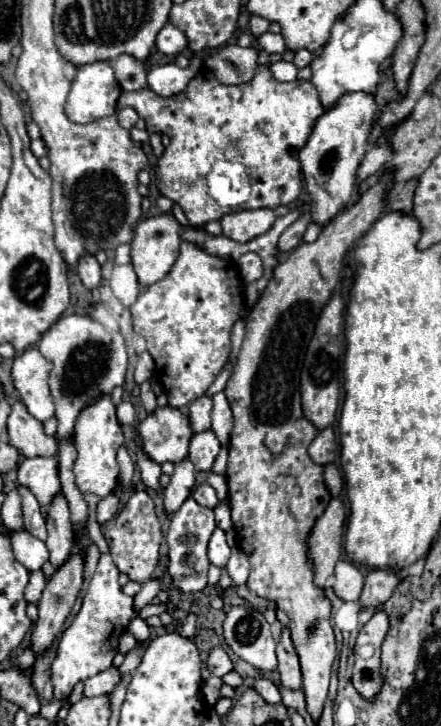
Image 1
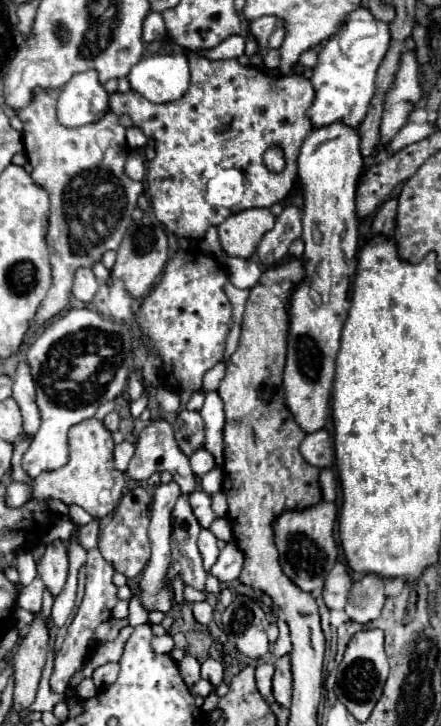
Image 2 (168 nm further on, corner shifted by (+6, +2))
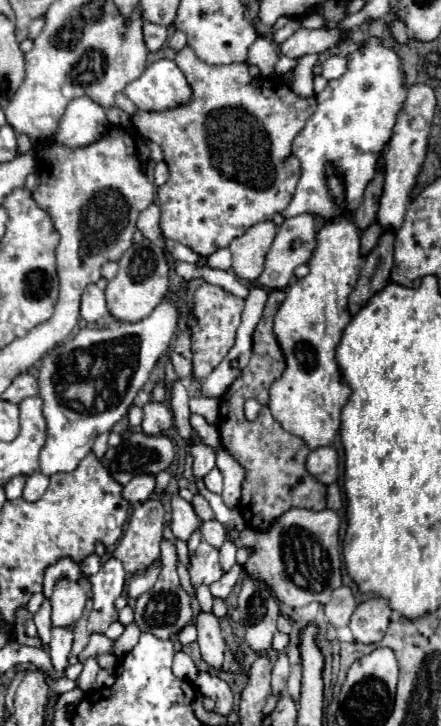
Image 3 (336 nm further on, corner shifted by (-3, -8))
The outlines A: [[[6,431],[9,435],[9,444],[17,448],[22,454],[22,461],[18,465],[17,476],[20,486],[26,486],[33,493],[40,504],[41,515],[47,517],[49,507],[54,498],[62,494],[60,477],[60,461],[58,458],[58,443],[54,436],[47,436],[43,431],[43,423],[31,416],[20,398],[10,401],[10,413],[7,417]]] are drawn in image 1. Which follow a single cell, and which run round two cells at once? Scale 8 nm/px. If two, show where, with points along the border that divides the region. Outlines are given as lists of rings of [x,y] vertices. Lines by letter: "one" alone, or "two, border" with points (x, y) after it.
A: two, border (57, 455), (32, 455), (23, 458)

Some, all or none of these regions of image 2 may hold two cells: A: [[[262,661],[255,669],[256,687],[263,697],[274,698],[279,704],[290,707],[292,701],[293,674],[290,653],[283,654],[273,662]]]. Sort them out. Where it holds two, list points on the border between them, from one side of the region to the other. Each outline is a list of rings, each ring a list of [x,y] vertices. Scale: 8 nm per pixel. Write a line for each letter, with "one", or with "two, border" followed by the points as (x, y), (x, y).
A: two, border (273, 662), (274, 670), (271, 678), (273, 696)

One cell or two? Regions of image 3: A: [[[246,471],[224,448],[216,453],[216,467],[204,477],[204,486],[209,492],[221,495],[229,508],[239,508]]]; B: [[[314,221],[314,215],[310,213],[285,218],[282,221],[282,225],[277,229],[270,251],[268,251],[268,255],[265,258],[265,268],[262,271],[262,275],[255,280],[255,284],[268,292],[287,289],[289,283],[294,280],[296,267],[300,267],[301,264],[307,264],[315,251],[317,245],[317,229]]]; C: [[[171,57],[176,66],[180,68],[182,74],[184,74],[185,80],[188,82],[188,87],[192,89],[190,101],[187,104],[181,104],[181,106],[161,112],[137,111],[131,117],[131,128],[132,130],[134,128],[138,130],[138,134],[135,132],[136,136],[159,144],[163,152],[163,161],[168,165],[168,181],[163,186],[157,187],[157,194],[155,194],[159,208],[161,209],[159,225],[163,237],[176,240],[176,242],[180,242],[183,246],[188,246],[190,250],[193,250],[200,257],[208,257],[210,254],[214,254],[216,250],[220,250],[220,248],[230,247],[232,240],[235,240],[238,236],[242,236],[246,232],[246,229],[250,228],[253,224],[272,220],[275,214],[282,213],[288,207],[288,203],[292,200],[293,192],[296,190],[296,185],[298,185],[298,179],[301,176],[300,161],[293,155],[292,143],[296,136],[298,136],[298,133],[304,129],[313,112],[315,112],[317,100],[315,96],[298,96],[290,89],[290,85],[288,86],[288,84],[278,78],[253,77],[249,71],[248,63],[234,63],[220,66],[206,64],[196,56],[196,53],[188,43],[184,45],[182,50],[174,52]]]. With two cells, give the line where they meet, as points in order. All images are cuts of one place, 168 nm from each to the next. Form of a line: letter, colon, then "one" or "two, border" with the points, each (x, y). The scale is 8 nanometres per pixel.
A: two, border (216, 466), (222, 476), (221, 494)
B: one
C: one

